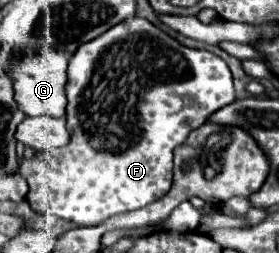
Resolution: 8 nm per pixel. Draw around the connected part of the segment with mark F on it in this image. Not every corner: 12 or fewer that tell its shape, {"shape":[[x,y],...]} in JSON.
{"shape":[[132,16],[70,58],[40,214],[94,226],[162,198],[230,70]]}

